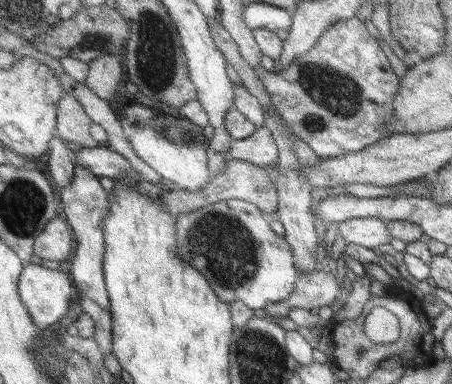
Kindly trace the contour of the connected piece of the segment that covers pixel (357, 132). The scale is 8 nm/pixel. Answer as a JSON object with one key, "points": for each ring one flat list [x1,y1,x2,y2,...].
{"points":[[356,16,338,20,328,26,307,53,293,59,285,68,278,72,268,72,262,67,255,70,286,128,320,159,357,152,365,145,391,135,384,126,390,123,392,117,392,98,397,90,398,76,393,73,387,56,365,28]]}

